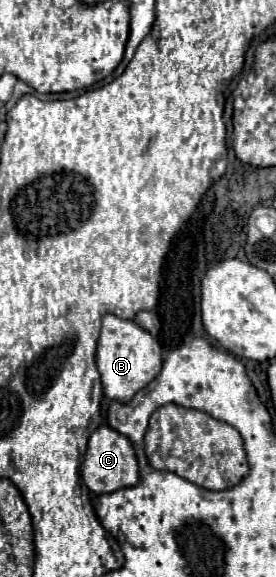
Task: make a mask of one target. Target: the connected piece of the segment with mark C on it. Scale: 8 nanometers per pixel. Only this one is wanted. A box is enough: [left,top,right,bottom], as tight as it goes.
[81,425,139,495]

